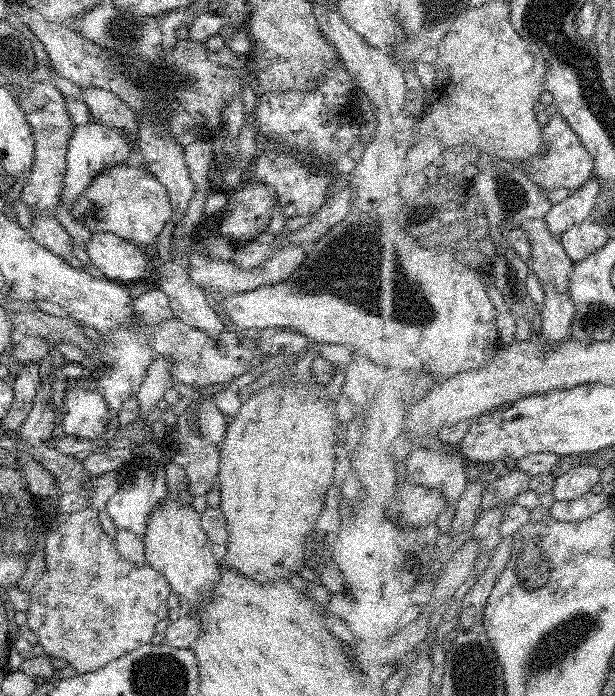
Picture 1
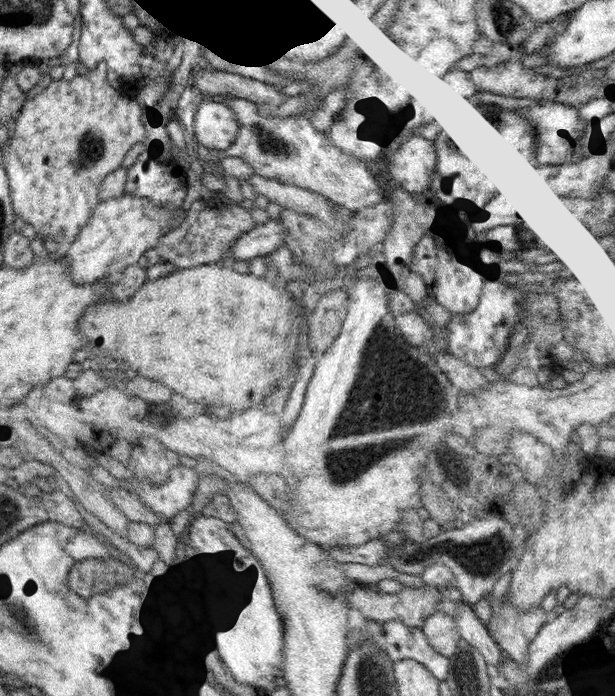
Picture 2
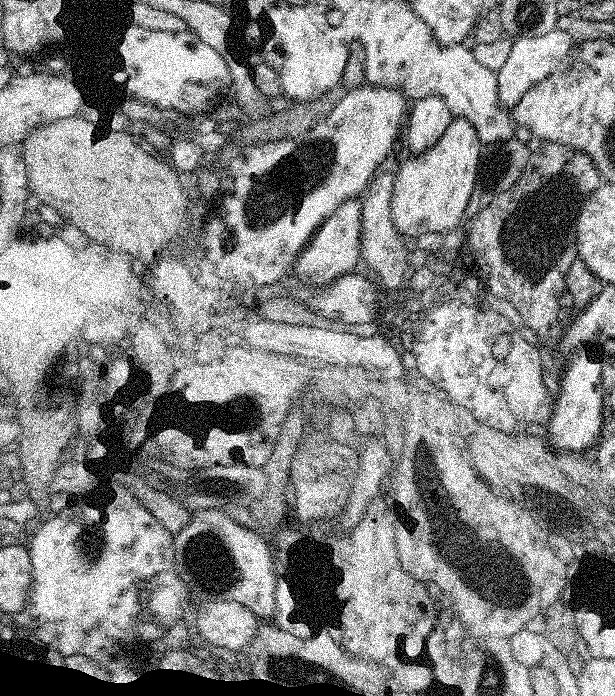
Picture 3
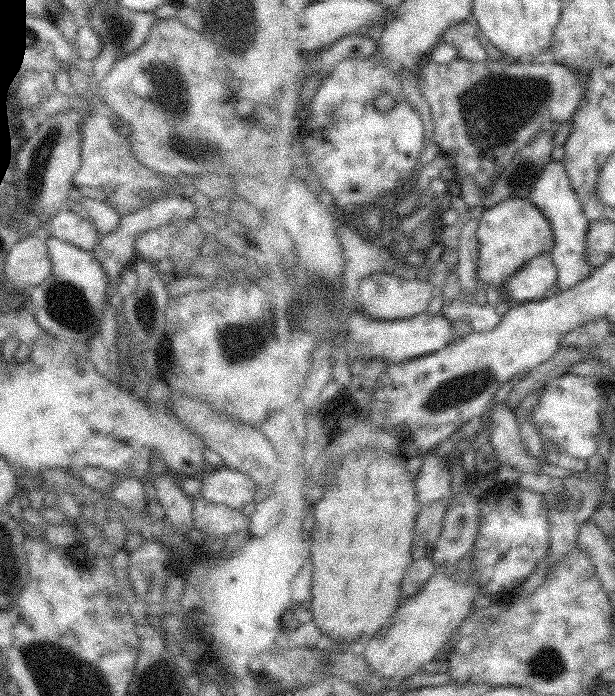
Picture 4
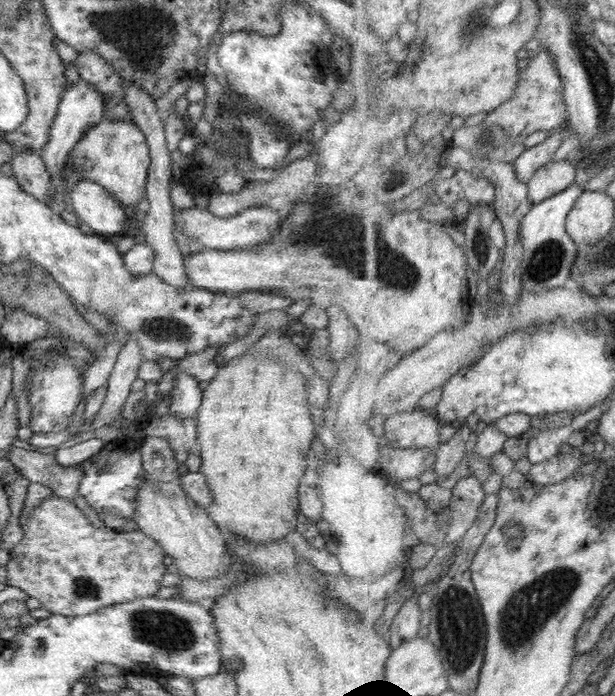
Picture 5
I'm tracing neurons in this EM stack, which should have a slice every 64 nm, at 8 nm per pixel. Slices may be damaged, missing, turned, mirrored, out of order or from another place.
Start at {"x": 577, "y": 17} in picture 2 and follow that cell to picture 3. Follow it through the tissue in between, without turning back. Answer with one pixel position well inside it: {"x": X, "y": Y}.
{"x": 528, "y": 60}

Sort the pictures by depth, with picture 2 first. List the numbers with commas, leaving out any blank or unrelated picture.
2, 1, 5, 4, 3

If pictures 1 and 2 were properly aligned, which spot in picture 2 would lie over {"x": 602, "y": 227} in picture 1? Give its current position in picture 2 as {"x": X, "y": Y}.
{"x": 456, "y": 658}

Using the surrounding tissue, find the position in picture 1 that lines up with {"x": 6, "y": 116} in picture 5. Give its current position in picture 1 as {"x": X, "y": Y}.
{"x": 16, "y": 163}

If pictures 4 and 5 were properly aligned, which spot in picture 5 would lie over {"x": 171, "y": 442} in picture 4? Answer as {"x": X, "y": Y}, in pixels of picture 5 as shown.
{"x": 464, "y": 386}

